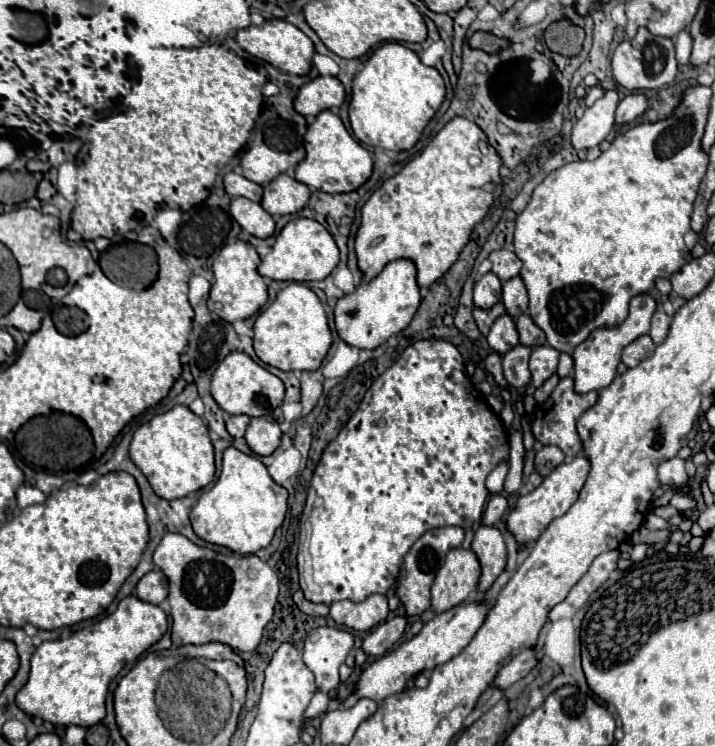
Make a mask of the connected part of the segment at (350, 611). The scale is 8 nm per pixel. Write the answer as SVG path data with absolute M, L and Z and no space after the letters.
M370 594L364 602L340 600L330 606L332 620L354 630L372 630L388 618L388 612L388 598L384 594Z

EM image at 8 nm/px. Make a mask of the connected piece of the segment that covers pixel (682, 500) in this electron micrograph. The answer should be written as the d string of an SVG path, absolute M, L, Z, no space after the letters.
M675 493L669 504L674 506L680 512L685 512L687 510L692 510L695 507L696 502L689 496Z

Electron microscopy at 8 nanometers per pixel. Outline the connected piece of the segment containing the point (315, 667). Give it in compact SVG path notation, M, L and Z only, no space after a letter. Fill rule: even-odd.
M320 626L312 630L304 640L304 664L316 676L318 690L328 694L338 686L338 668L344 664L348 652L354 646L354 636L340 628Z

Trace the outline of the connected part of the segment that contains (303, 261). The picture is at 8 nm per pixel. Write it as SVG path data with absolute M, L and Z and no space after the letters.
M294 218L278 234L272 252L260 262L258 272L264 278L282 282L312 282L312 280L324 280L338 266L338 262L340 262L338 248L328 230L316 220Z

